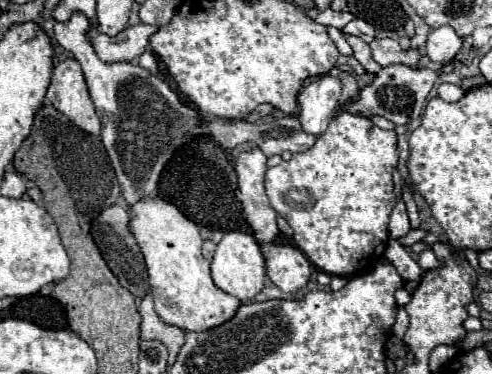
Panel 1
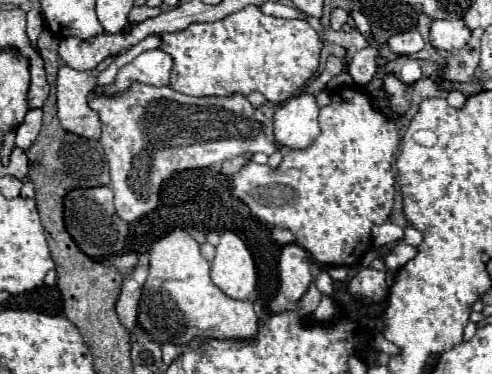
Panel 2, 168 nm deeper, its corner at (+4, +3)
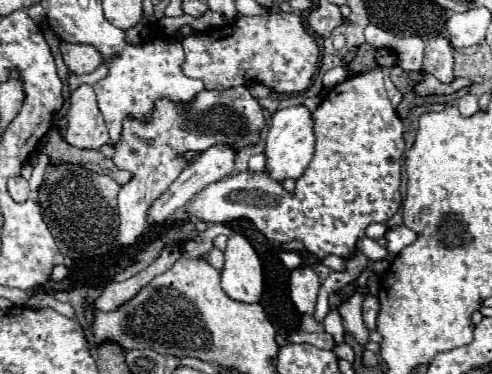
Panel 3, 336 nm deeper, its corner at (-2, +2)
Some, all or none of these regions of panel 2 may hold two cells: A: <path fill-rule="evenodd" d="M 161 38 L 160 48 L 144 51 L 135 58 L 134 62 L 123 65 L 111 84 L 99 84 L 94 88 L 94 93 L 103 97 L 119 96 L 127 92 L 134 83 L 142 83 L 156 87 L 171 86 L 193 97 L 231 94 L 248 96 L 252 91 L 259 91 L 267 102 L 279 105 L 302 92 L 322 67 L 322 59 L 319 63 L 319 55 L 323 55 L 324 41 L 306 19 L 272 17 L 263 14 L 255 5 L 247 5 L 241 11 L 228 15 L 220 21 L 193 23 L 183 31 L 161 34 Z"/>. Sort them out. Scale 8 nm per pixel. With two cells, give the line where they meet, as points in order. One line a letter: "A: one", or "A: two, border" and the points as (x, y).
A: two, border (160, 49), (164, 50), (172, 58), (172, 66), (168, 76), (170, 85)

